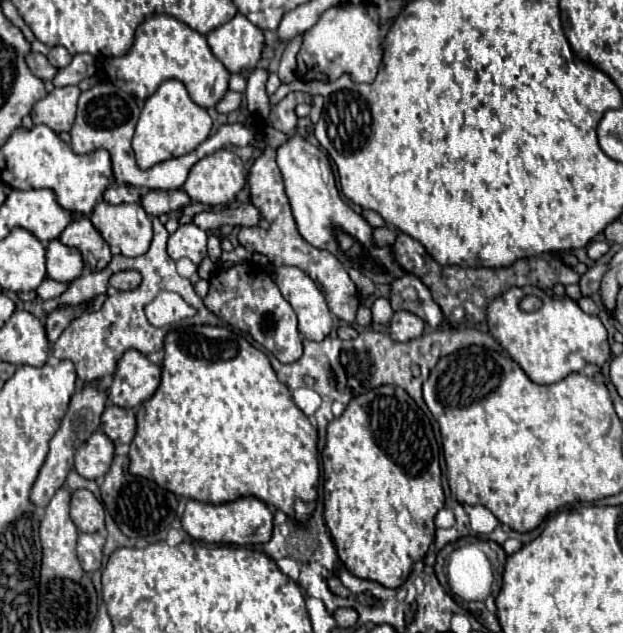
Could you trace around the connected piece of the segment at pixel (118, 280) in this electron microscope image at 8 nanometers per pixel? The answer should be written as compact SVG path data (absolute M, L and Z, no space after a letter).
M119 271L109 279L109 285L119 289L119 291L135 289L139 283L141 283L141 273L139 271Z

